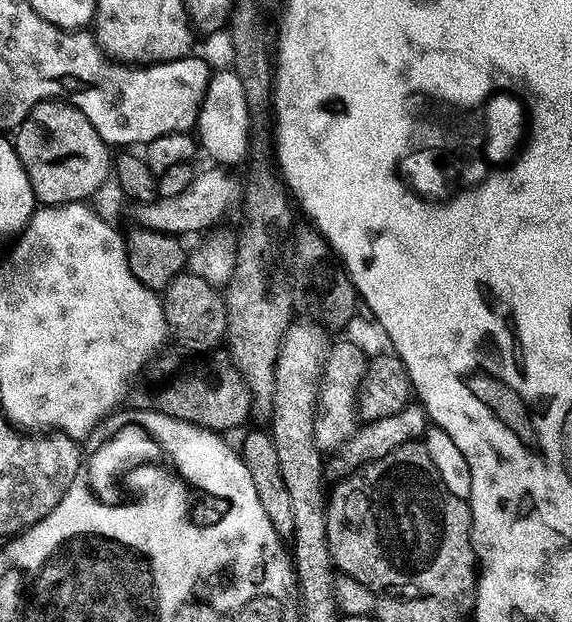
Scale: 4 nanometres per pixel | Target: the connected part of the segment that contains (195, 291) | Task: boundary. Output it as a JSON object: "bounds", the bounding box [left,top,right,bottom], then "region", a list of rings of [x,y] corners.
{"bounds":[163,270,227,352],"region":[[[185,270],[174,277],[163,292],[165,327],[168,335],[178,340],[182,349],[212,352],[222,347],[227,326],[224,295],[214,285]]]}

